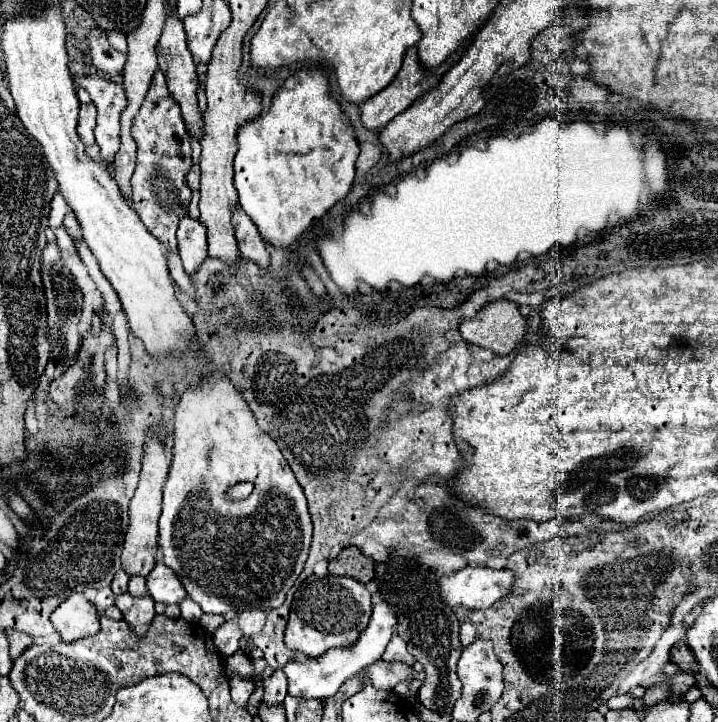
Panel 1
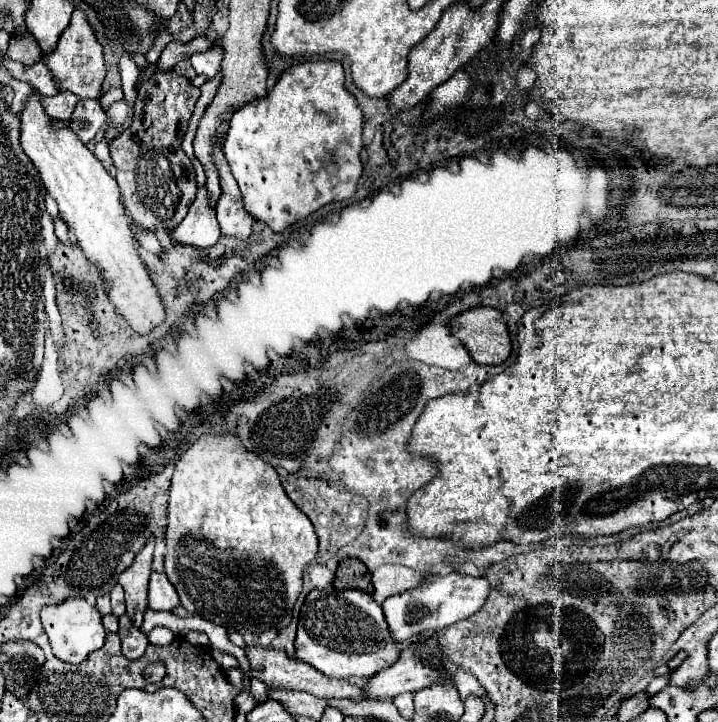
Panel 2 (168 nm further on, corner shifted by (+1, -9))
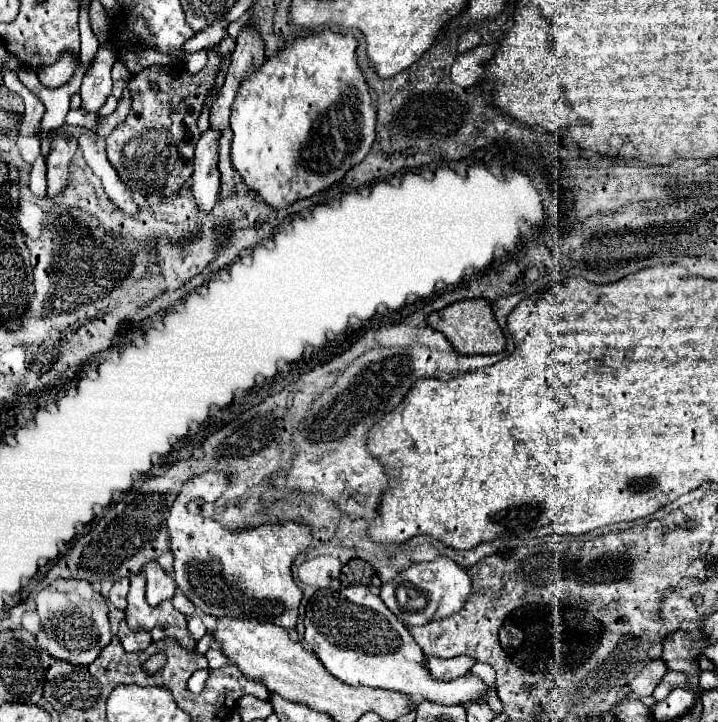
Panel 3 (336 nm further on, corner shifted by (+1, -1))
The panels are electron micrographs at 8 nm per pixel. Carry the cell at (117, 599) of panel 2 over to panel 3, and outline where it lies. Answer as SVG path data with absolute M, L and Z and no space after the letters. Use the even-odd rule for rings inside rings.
M119 579L111 591L109 591L109 603L111 607L115 609L125 609L127 607L127 601L125 601L125 595L127 595L127 589L129 589L129 579Z

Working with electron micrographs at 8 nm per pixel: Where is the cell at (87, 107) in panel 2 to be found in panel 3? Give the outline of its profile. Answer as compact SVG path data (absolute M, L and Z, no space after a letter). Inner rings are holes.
M103 43L89 67L89 71L83 77L81 85L81 99L83 99L83 109L99 113L99 109L105 105L113 81L111 81L111 65L117 61L117 55L109 43Z

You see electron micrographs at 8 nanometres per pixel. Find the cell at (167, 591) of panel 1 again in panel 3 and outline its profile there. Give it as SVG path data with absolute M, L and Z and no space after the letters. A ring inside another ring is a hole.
M149 561L145 563L145 567L141 567L145 579L147 579L147 603L149 605L159 605L165 599L171 599L177 585L175 581L161 569L161 565L157 561Z

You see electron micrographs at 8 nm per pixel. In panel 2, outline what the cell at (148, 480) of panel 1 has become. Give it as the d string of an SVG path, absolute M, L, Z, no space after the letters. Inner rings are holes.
M151 537L145 547L135 555L133 563L119 575L119 585L125 589L127 615L131 617L135 627L143 623L143 611L147 607L147 585L151 575L151 559L153 559L155 539Z

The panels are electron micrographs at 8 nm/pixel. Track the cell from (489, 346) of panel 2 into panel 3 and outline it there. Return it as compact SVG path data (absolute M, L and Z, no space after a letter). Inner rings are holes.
M467 299L447 305L427 317L427 325L435 331L447 335L453 349L461 355L487 355L487 353L501 353L505 347L505 335L499 323L493 317L491 305L485 299Z

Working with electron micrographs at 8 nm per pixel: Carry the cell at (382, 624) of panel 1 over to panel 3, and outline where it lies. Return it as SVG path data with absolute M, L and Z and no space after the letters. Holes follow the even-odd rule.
M439 555L433 561L413 563L409 569L401 571L395 579L391 579L381 587L379 597L397 615L397 619L401 617L405 625L425 625L431 619L443 619L457 613L467 601L469 593L471 581L467 571L461 569L453 559ZM399 591L403 591L405 597L397 597Z

